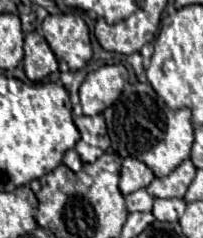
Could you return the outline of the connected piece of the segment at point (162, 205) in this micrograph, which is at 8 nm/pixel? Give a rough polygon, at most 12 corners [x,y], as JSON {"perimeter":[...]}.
{"perimeter":[[155,199],[157,221],[179,221],[183,199]]}

